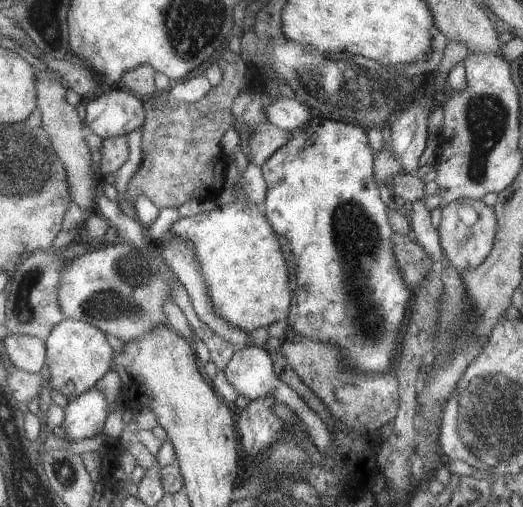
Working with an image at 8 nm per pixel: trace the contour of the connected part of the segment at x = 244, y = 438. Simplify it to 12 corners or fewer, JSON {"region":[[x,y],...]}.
{"region":[[273,397],[235,414],[238,443],[253,459],[279,441]]}

